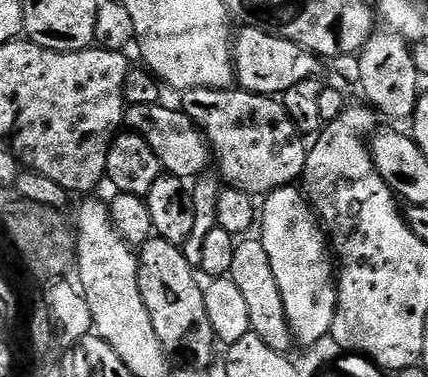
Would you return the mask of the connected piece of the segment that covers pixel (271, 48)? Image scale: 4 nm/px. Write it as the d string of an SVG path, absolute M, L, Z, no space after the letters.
M251 24L244 25L239 34L234 35L231 53L236 83L240 89L252 94L280 96L302 80L320 77L323 70L323 62L318 55L303 49L293 41L270 34L262 27Z

